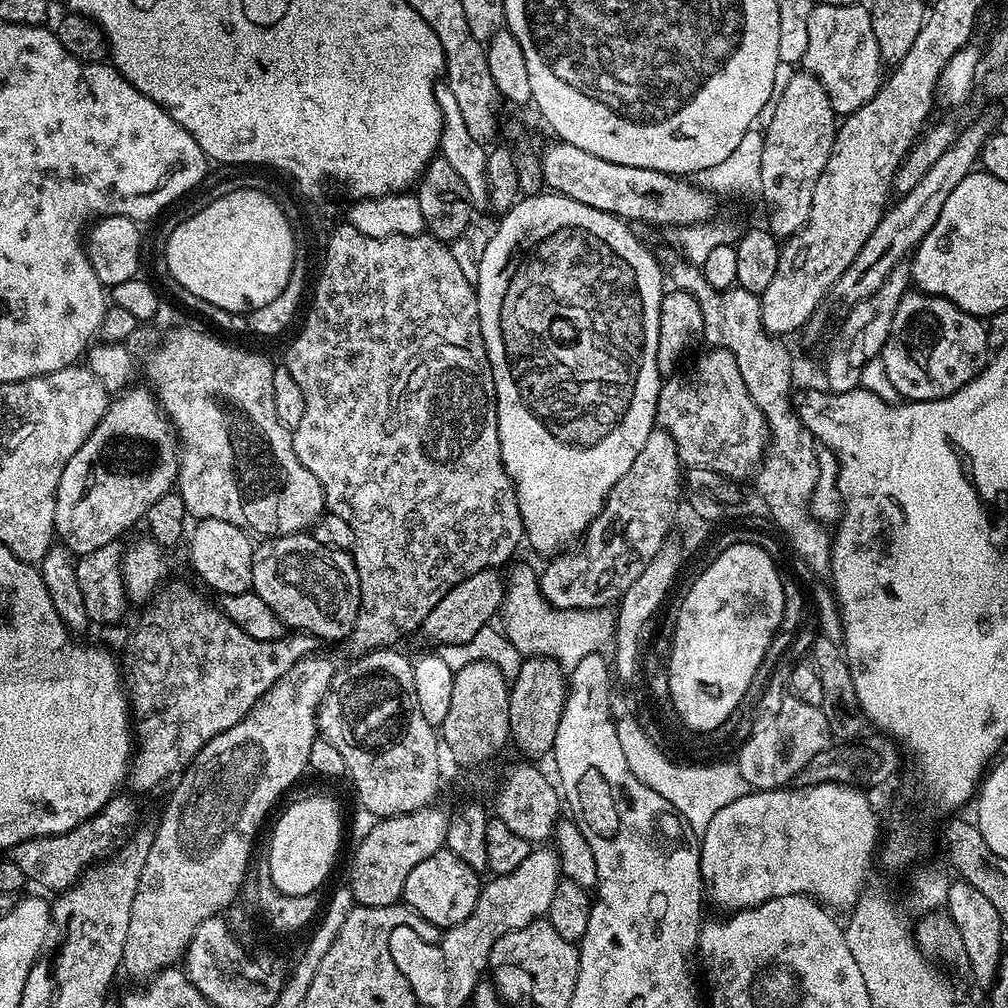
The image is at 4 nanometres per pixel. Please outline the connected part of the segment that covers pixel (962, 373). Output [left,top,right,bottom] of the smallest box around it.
[878,290,988,401]

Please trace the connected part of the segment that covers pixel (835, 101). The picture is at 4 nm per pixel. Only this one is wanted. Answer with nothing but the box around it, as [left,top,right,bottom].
[806,3,882,111]

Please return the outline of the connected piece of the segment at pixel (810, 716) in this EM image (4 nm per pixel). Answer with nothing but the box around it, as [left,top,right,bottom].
[738,698,830,790]

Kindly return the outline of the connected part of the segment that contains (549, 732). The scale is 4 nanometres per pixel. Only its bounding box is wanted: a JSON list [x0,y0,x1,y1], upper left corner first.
[509,657,567,760]

